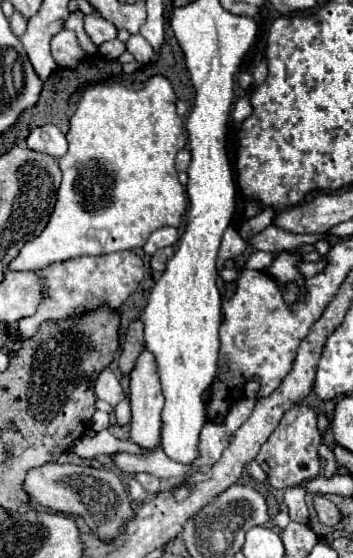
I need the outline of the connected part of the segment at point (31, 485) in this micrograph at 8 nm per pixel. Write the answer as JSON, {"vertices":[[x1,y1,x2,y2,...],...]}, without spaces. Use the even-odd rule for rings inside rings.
{"vertices":[[47,462,27,472,23,490,29,494,33,502,37,502,43,508,85,518,93,534,101,540,107,540,107,536,115,536,115,532,119,532,119,528,123,528,123,524,135,514,131,512,129,496,121,478,105,468,95,470,89,466]]}

